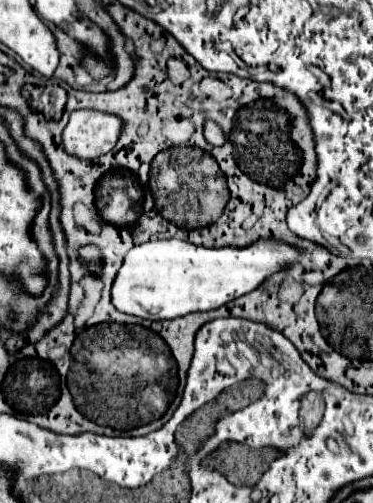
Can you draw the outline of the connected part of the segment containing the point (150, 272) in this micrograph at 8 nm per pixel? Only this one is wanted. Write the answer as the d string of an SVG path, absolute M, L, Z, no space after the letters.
M175 238L155 240L129 250L113 282L111 296L115 308L125 314L149 320L169 320L225 306L261 286L269 276L297 264L301 264L301 250L279 238L259 238L245 248L225 246L219 250Z

